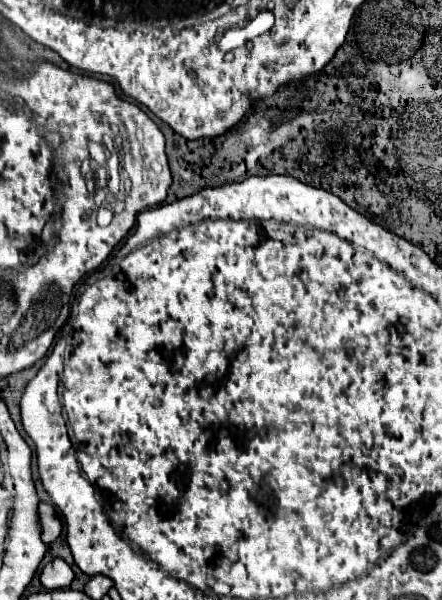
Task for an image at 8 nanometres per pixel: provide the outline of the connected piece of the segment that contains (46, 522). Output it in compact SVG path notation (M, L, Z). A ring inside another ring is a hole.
M45 502L39 504L39 526L41 526L41 540L45 544L51 544L55 538L59 538L63 524L57 510L51 504Z

